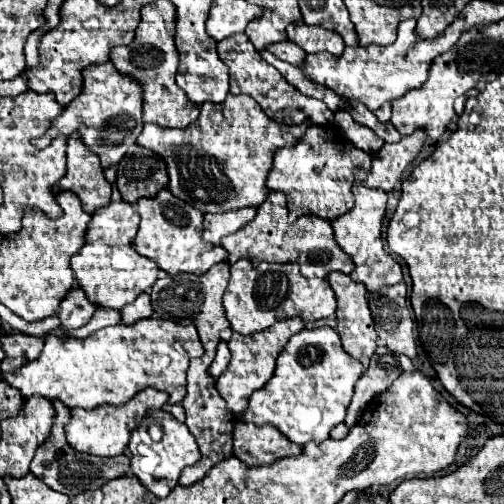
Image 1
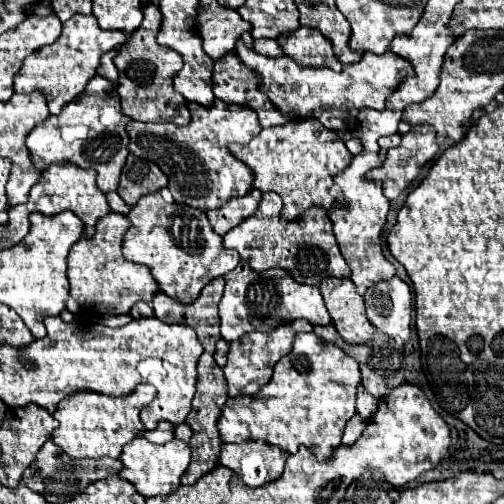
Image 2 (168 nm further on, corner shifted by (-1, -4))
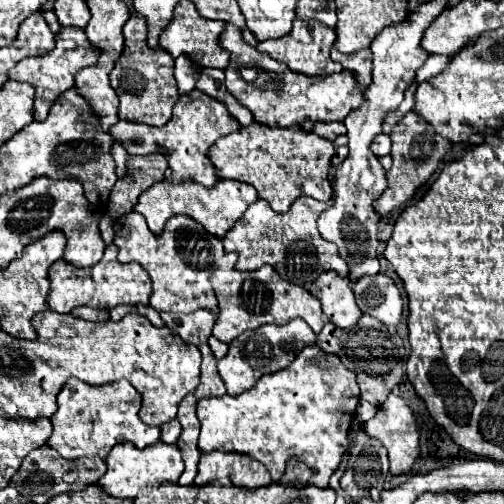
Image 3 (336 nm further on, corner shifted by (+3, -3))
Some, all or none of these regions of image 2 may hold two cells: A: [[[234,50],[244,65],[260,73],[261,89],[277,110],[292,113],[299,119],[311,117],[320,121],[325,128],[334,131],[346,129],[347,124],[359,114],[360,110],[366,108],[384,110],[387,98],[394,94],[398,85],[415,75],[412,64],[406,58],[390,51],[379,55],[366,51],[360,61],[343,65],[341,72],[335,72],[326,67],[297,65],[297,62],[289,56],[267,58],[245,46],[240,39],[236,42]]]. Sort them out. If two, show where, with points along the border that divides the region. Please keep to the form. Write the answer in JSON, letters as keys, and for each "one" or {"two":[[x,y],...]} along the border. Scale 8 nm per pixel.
{"A":"one"}

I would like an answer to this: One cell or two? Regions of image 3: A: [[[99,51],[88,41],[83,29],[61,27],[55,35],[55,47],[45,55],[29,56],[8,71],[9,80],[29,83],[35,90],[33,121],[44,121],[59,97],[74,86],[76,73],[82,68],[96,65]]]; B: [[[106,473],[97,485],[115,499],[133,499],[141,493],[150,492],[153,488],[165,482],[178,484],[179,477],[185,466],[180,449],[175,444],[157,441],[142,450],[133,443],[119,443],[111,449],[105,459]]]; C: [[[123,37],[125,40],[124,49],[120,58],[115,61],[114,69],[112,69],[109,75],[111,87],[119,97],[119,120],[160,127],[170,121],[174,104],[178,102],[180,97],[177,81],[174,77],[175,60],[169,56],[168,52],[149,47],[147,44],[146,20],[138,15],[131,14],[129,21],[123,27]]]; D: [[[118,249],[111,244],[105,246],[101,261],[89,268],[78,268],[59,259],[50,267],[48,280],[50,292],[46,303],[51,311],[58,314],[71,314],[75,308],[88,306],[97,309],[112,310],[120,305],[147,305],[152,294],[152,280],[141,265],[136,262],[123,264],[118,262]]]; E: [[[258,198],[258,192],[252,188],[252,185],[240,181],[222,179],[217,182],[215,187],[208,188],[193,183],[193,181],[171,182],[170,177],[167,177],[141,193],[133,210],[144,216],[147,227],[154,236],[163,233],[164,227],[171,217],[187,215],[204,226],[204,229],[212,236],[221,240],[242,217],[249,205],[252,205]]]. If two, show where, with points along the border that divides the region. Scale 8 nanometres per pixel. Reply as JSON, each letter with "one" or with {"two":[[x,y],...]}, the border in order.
{"A":"one","B":"one","C":"one","D":"one","E":"one"}

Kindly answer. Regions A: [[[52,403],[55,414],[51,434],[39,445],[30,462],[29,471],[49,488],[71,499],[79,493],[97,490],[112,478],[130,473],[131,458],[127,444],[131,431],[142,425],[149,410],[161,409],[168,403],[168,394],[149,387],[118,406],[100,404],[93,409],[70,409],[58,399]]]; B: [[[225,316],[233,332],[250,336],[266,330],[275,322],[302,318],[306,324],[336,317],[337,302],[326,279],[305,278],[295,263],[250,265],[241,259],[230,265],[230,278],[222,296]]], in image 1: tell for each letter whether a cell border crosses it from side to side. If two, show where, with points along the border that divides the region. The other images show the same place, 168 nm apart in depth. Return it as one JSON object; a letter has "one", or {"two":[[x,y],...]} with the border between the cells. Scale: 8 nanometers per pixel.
{"A":{"two":[[71,409],[63,432],[67,443],[77,452],[95,456],[114,456],[126,452]]},"B":"one"}

